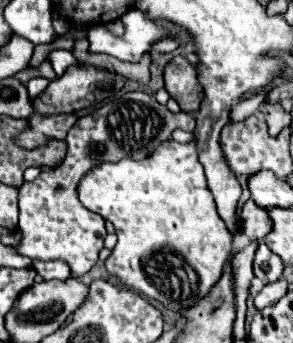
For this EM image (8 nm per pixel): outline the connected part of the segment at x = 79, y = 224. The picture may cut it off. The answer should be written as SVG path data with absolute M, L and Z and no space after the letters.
M134 91L130 103L120 99L120 105L102 105L100 109L96 109L92 115L80 117L78 123L68 131L66 143L68 143L68 153L62 161L60 167L52 169L52 173L40 173L34 181L24 183L18 191L20 191L20 223L18 223L18 231L22 233L22 241L16 247L16 251L20 255L26 255L30 259L62 259L70 265L72 273L76 277L82 277L84 273L88 273L94 263L98 261L98 253L104 247L104 237L106 237L106 229L104 229L104 219L98 213L88 211L80 201L78 201L78 181L88 173L88 169L92 169L94 165L100 163L116 163L124 157L130 159L144 159L150 153L156 151L156 147L170 139L170 133L174 129L184 129L184 131L194 131L194 115L188 115L184 111L180 113L170 113L166 109L166 105L160 105L154 97L150 97L148 93L142 91Z

